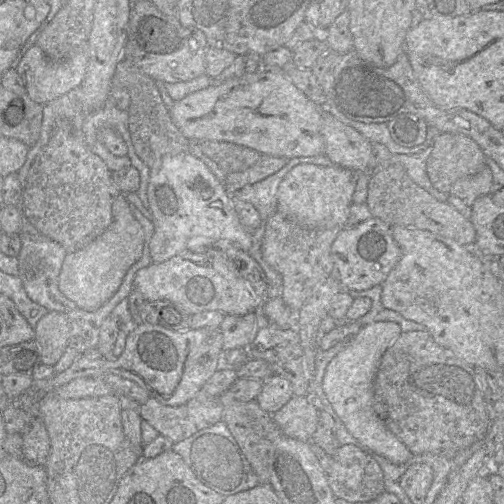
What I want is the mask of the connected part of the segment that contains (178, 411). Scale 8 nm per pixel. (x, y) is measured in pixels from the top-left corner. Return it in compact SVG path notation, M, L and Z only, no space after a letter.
M203 391L180 406L168 406L155 398L140 405L142 419L173 443L221 421L224 408L220 397L209 396Z

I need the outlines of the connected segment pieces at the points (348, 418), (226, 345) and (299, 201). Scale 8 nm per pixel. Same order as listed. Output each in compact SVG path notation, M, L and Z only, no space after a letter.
M379 321L363 326L328 364L323 378L325 395L348 432L361 444L395 464L407 462L413 453L378 417L373 408L373 397L374 382L382 356L402 333L400 325L391 321Z
M247 313L245 315L225 314L219 327L223 336L223 350L247 347L252 341L255 328L255 313Z
M311 163L294 167L281 181L278 211L294 223L308 229L330 229L347 223L355 192L354 171L342 166Z

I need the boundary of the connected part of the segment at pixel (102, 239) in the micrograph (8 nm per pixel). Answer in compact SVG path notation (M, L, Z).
M119 194L112 204L112 222L107 230L86 247L66 253L58 286L69 300L85 311L96 311L107 303L119 289L128 269L141 257L144 231L129 206L125 195Z

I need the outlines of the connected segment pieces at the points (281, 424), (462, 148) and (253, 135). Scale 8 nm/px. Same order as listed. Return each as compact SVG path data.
M294 395L281 409L272 414L272 418L283 435L310 442L317 428L319 412L305 397Z
M440 133L434 139L433 150L427 160L427 174L436 189L450 194L457 180L478 173L487 161L484 152L472 138L464 134Z
M261 68L193 92L169 109L173 123L190 141L225 141L286 159L325 154L322 110L290 80L286 69Z

